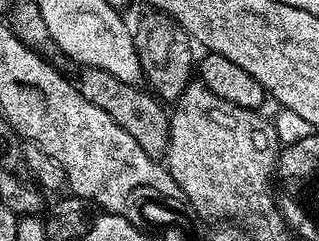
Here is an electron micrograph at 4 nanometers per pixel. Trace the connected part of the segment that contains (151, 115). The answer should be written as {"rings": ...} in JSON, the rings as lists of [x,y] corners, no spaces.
{"rings":[[[84,67],[81,72],[78,86],[82,97],[86,97],[90,105],[98,105],[102,113],[110,113],[110,117],[114,117],[114,121],[122,125],[122,129],[126,129],[126,133],[130,133],[130,137],[134,137],[134,141],[142,145],[142,149],[146,149],[150,158],[157,161],[163,160],[168,153],[168,138],[170,137],[168,128],[170,115],[165,104],[147,90],[139,91],[141,88],[137,84],[118,81],[118,77],[102,69]]]}

